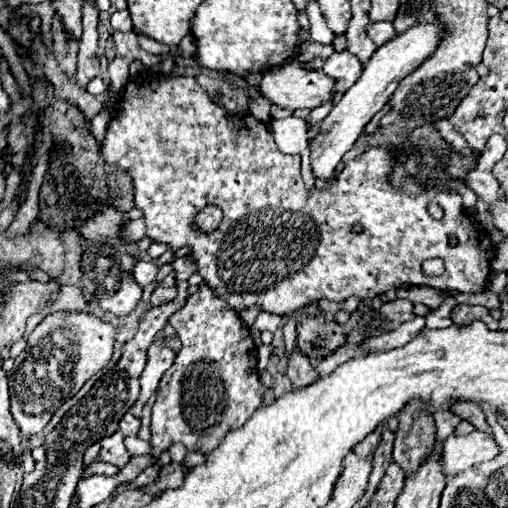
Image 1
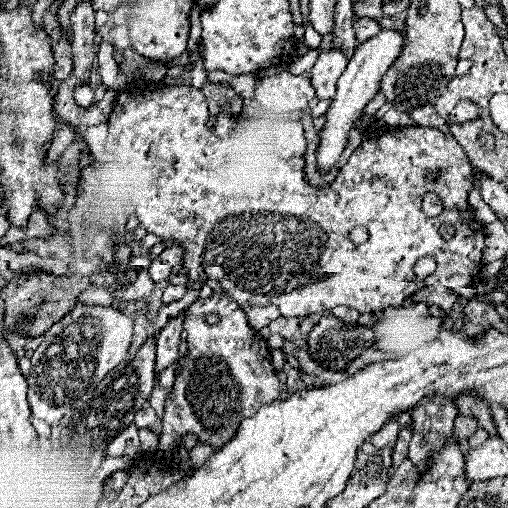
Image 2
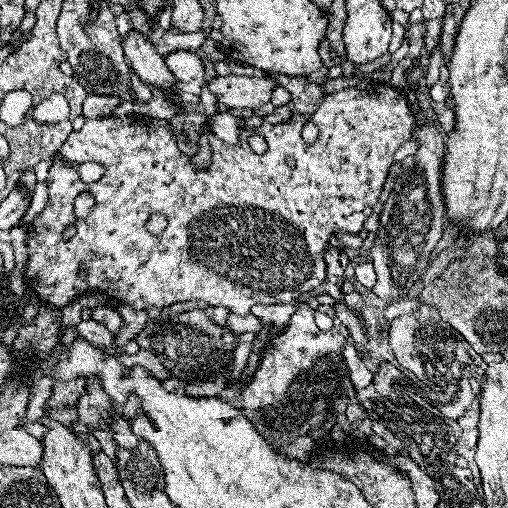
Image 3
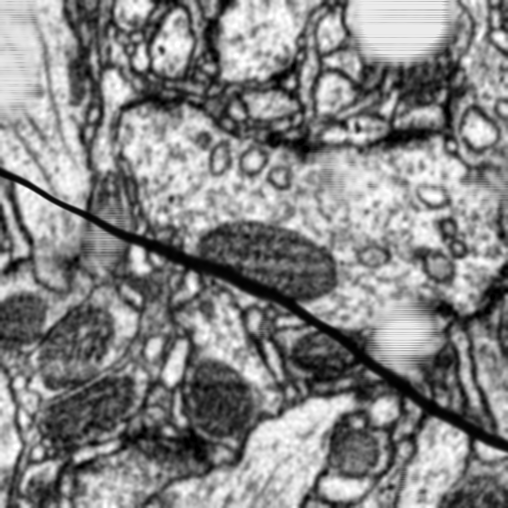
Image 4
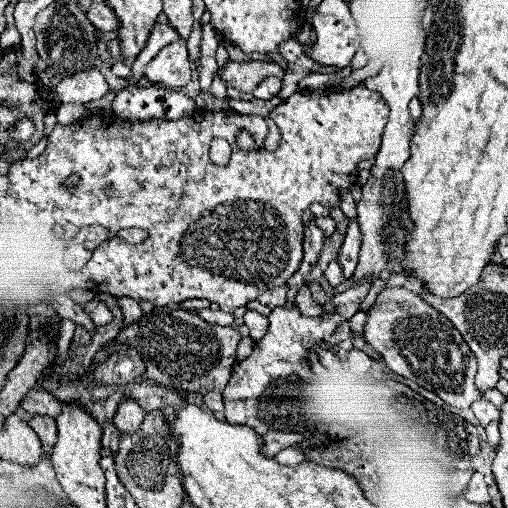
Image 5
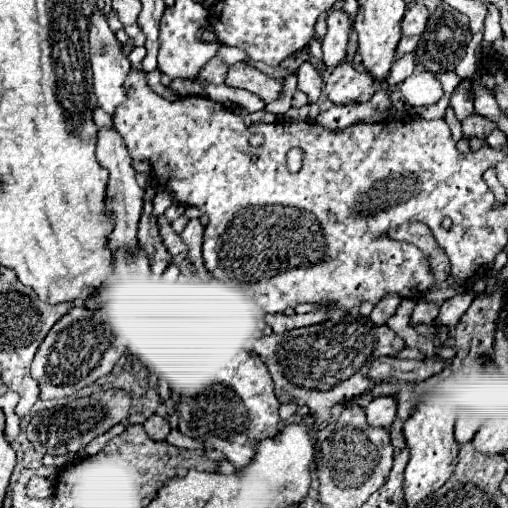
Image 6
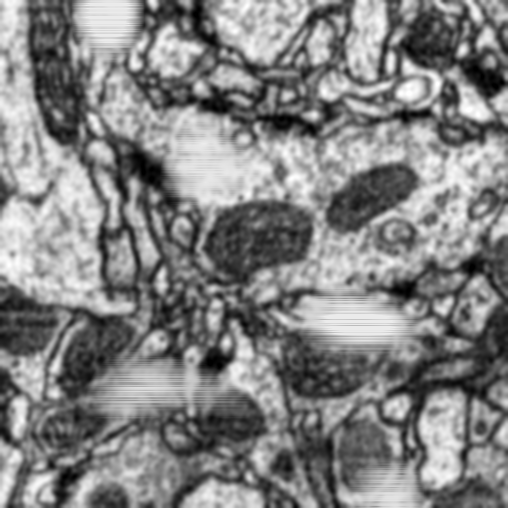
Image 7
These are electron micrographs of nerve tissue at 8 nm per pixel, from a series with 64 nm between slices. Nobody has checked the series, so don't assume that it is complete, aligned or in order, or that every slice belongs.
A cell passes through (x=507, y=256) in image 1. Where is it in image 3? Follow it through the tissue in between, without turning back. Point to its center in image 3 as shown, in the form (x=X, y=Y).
(x=18, y=235)

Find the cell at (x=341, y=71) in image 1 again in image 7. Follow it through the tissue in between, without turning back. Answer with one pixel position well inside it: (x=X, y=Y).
(x=333, y=85)

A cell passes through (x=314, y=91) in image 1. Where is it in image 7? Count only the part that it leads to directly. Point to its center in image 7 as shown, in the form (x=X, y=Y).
(x=228, y=77)

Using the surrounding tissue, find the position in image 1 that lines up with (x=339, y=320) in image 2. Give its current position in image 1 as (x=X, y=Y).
(x=320, y=312)

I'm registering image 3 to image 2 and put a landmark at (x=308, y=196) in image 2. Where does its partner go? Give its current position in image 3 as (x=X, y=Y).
(x=211, y=187)

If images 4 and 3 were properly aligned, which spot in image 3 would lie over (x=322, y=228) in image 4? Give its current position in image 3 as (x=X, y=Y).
(x=199, y=193)

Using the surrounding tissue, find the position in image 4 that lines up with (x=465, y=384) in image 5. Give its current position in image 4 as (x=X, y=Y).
(x=47, y=376)

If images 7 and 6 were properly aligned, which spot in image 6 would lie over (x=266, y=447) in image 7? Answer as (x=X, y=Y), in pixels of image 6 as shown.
(x=253, y=446)

